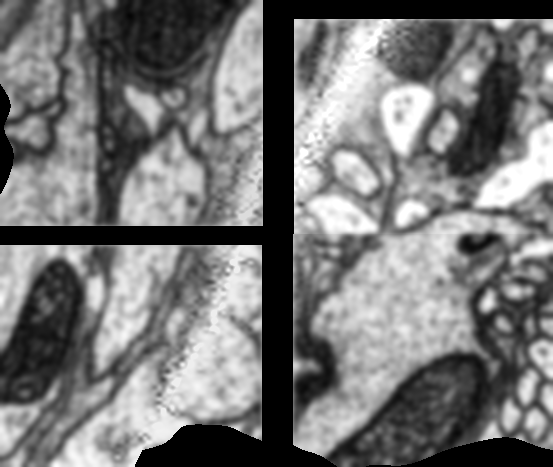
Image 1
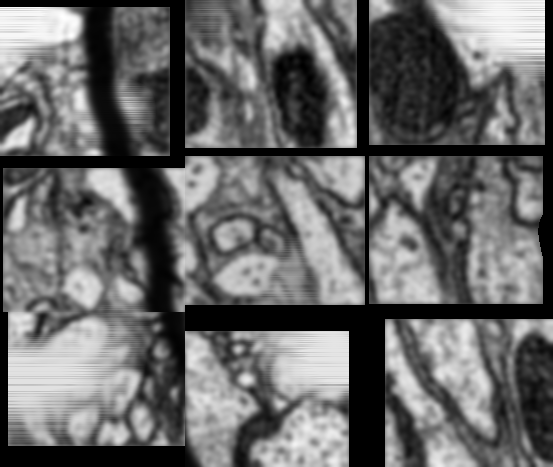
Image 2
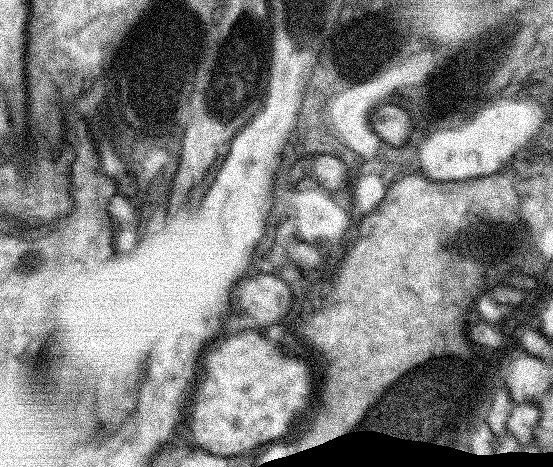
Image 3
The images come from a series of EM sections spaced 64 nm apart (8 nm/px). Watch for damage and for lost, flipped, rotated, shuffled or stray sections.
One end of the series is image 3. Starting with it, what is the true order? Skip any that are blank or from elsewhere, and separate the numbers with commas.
3, 2, 1

